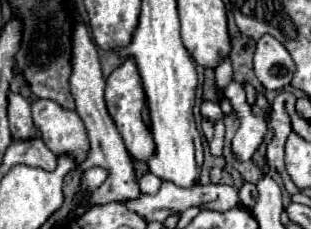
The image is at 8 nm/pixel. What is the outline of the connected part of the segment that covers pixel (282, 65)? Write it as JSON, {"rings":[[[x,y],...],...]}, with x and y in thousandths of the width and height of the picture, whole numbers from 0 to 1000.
{"rings":[[[865,148],[826,175],[820,332],[859,393],[904,393],[910,376],[929,376],[942,306],[942,253],[897,175]]]}

